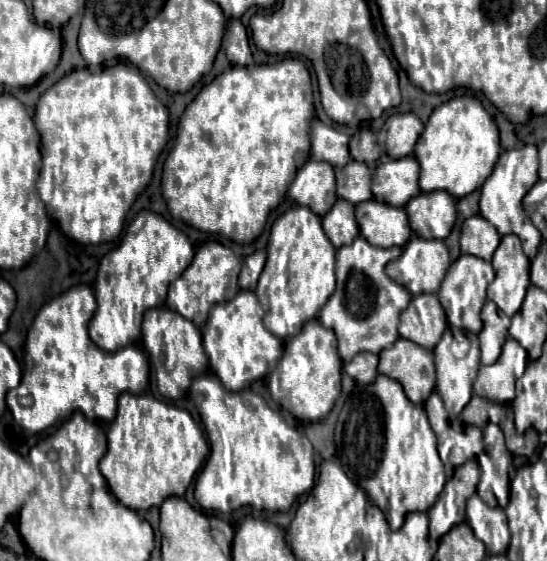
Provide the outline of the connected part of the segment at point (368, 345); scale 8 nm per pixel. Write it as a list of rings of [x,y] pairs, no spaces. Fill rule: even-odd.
[[[361,235],[351,245],[337,249],[337,289],[321,307],[319,321],[327,329],[335,331],[343,363],[349,363],[361,351],[377,355],[381,349],[399,339],[399,315],[405,305],[409,305],[411,293],[385,273],[387,263],[395,261],[399,255],[401,249],[381,249],[369,245],[369,241]]]

